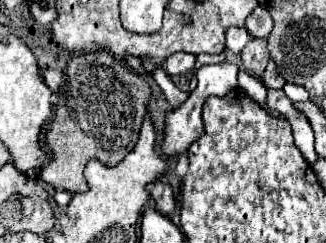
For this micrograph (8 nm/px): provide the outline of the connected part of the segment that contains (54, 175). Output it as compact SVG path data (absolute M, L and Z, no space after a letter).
M92 52L72 58L66 66L66 80L54 94L54 120L48 124L46 144L52 148L52 162L40 178L56 190L88 192L84 166L88 160L118 164L136 144L142 120L148 112L150 86L110 52Z

